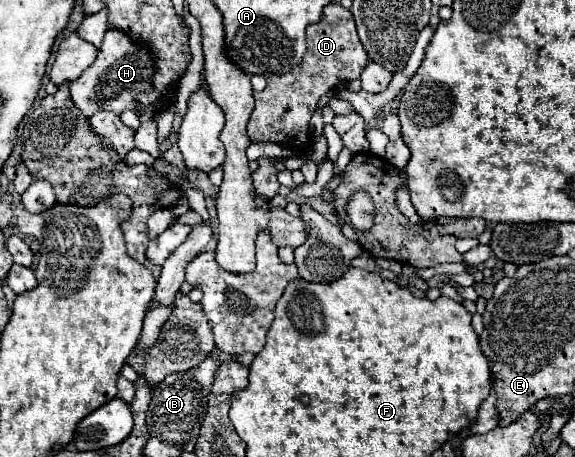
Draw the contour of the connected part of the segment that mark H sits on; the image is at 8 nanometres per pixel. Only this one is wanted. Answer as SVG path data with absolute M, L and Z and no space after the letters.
M108 30L104 34L104 42L98 50L98 58L90 68L80 74L70 84L70 96L74 104L90 118L98 110L110 110L114 114L122 114L124 110L138 108L138 94L150 92L154 88L152 76L156 70L156 58L148 44L134 42L124 30Z

